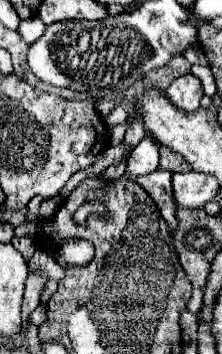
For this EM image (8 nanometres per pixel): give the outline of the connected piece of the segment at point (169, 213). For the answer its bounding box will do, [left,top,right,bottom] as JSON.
[136,170,178,234]

